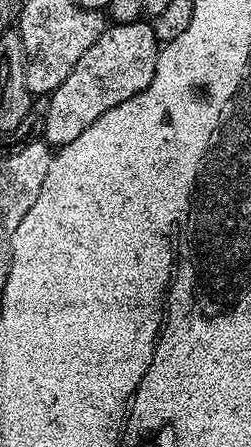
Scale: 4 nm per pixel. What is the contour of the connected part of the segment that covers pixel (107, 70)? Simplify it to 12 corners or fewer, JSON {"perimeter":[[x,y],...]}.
{"perimeter":[[150,20],[108,24],[47,97],[42,140],[73,143],[145,91]]}

